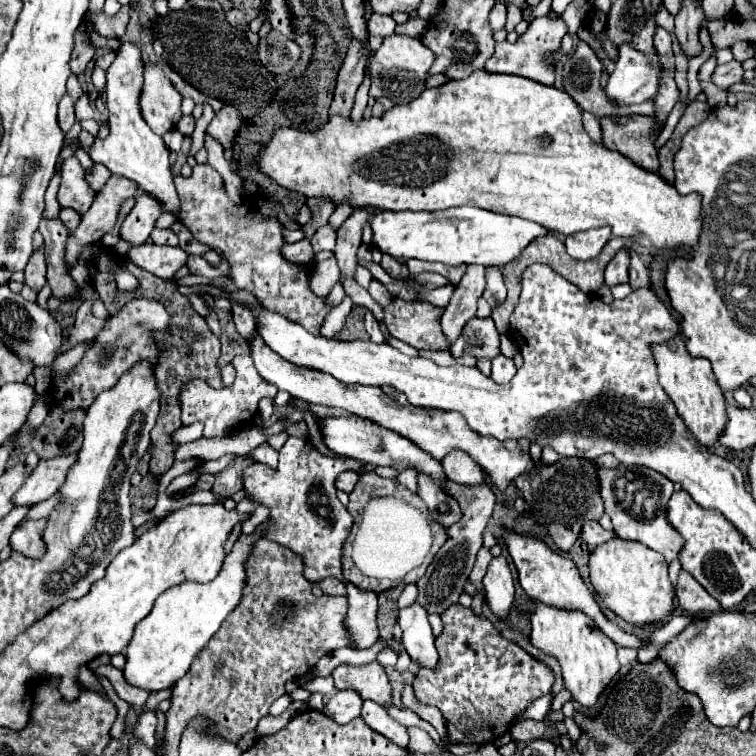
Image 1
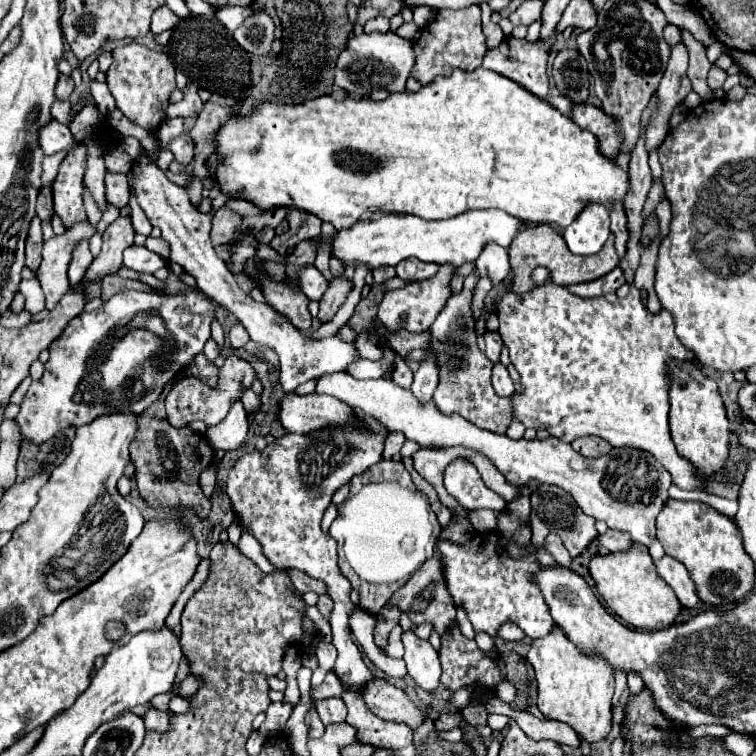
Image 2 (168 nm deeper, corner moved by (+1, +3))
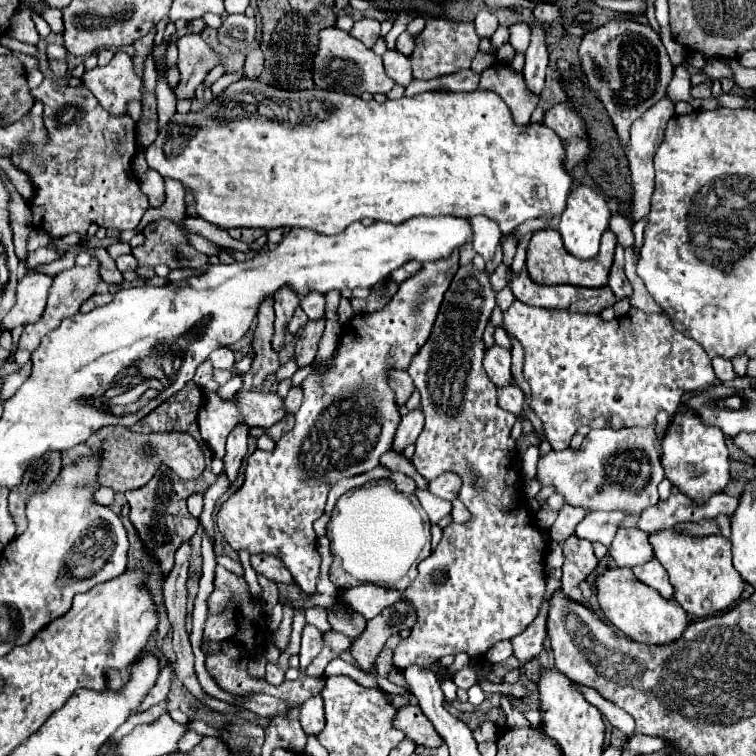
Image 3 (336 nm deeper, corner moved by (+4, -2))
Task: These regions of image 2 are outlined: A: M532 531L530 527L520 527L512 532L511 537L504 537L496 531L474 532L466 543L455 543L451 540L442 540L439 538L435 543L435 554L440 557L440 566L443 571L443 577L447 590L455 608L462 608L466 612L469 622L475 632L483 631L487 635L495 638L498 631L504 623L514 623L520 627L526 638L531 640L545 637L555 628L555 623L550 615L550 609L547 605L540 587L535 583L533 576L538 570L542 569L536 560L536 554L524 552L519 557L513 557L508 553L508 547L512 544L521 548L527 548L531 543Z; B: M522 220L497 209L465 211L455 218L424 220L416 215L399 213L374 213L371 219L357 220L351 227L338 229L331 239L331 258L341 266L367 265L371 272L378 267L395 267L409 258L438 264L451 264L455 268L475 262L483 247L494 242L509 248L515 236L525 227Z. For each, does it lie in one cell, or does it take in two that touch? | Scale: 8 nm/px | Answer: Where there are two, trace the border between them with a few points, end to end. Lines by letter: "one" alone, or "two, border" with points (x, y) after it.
A: one
B: one

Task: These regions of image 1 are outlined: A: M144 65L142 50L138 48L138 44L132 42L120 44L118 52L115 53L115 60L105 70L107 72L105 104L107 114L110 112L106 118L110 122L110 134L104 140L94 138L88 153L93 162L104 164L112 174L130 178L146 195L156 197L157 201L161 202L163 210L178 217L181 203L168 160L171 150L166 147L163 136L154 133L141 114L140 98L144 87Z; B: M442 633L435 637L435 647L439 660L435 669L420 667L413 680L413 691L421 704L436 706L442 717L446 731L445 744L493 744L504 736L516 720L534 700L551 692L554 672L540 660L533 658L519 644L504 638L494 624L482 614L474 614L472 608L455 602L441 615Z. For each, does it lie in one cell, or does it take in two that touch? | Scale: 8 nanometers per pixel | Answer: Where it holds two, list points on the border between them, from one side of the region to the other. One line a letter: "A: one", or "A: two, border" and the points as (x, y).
A: one
B: one

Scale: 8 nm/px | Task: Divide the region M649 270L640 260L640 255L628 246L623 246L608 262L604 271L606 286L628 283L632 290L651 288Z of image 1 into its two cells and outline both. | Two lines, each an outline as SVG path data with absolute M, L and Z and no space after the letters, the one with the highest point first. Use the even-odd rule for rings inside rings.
M623 246L616 252L614 258L608 262L604 271L604 282L606 286L612 287L620 283L628 283L629 262L631 248Z
M631 249L630 257L628 284L632 287L632 290L651 288L649 270L640 260L640 255L634 249Z

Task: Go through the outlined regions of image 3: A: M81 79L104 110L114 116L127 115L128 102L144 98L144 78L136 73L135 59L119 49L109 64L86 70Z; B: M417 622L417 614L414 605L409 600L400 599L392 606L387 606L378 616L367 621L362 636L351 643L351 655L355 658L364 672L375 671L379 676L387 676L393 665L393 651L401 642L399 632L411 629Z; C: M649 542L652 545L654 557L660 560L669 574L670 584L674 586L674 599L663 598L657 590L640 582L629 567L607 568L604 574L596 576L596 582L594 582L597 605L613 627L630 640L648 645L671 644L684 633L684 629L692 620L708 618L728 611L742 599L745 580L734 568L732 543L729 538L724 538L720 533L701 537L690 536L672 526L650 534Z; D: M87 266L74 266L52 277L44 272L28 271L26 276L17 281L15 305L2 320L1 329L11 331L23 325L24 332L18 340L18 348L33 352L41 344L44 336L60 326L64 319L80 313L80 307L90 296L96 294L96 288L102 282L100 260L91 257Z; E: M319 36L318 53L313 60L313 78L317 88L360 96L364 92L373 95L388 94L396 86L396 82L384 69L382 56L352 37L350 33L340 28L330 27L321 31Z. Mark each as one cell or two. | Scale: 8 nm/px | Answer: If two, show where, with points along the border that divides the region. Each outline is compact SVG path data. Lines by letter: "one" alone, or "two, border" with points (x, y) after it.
A: one
B: two, border (398, 633), (395, 632), (381, 647), (375, 657), (375, 668)
C: two, border (674, 598), (683, 609), (692, 619)
D: two, border (54, 278), (49, 287), (43, 314), (33, 323), (24, 326)
E: one

